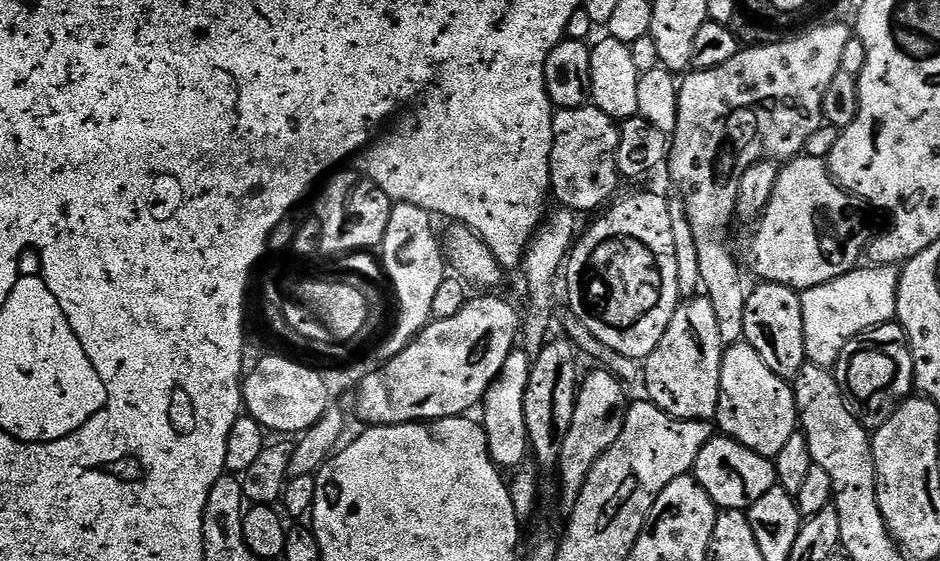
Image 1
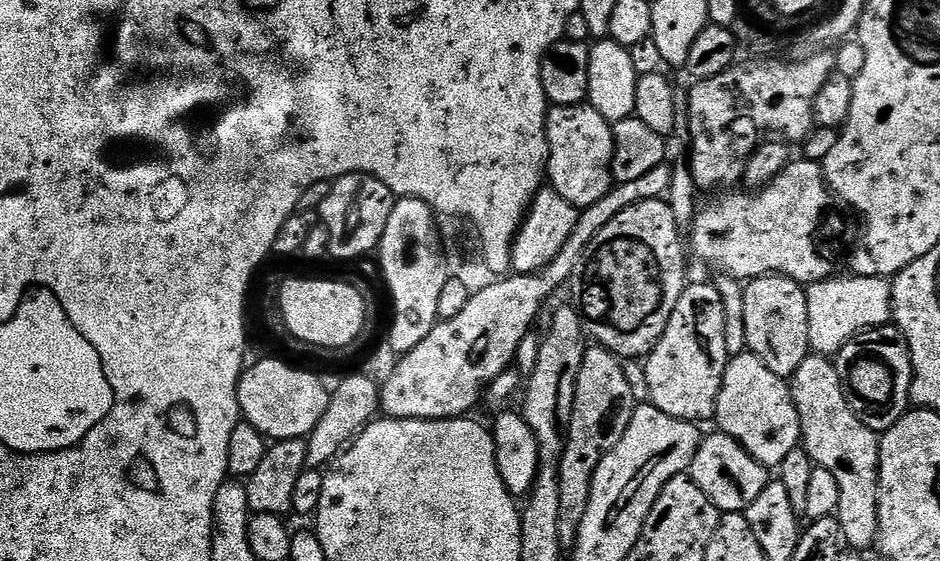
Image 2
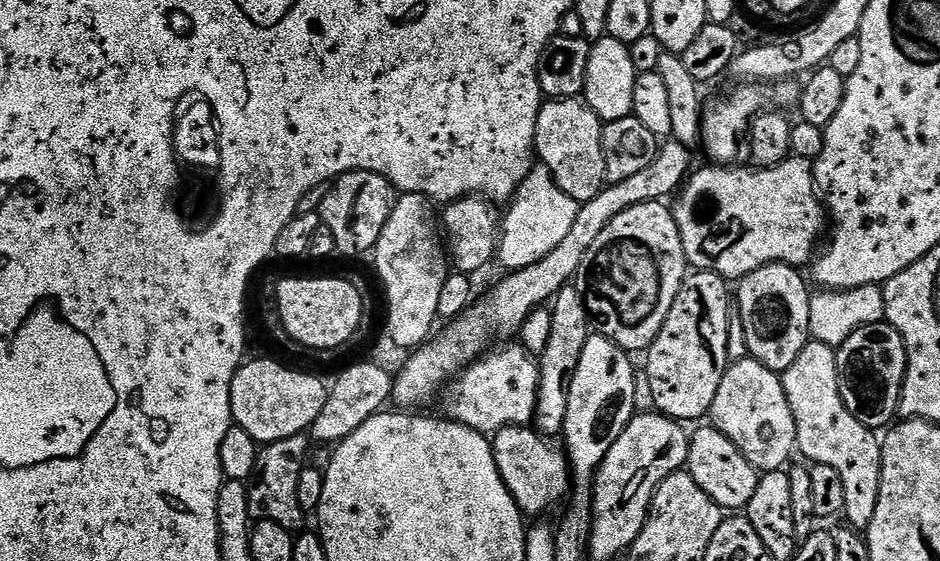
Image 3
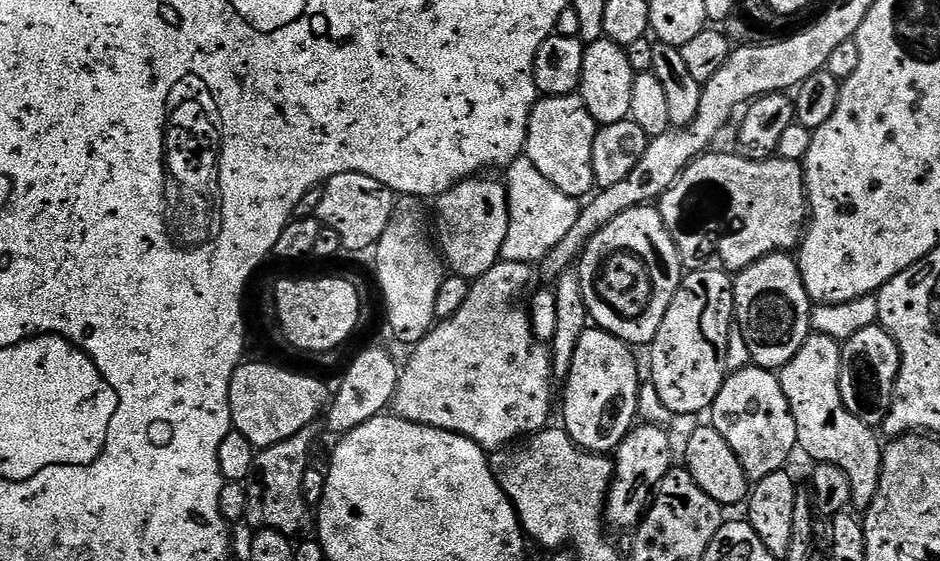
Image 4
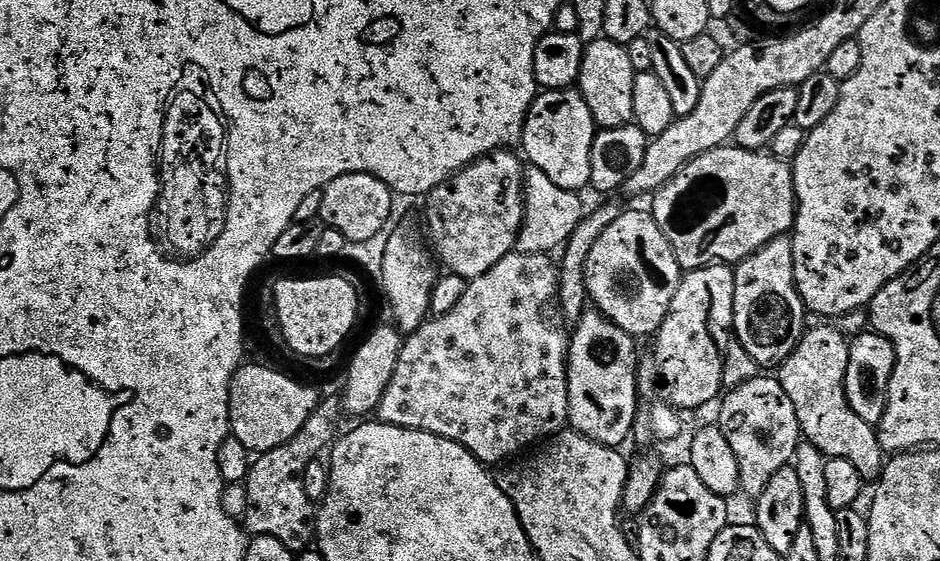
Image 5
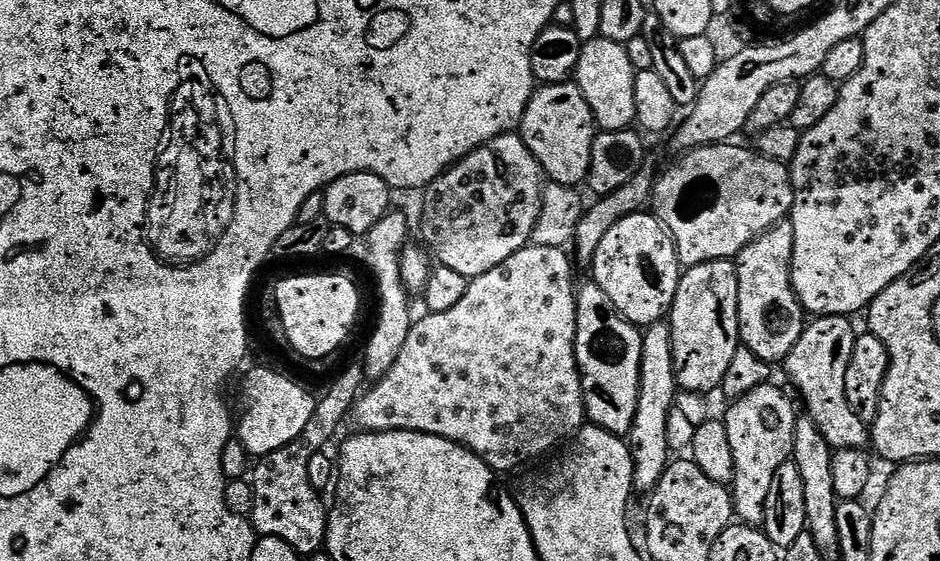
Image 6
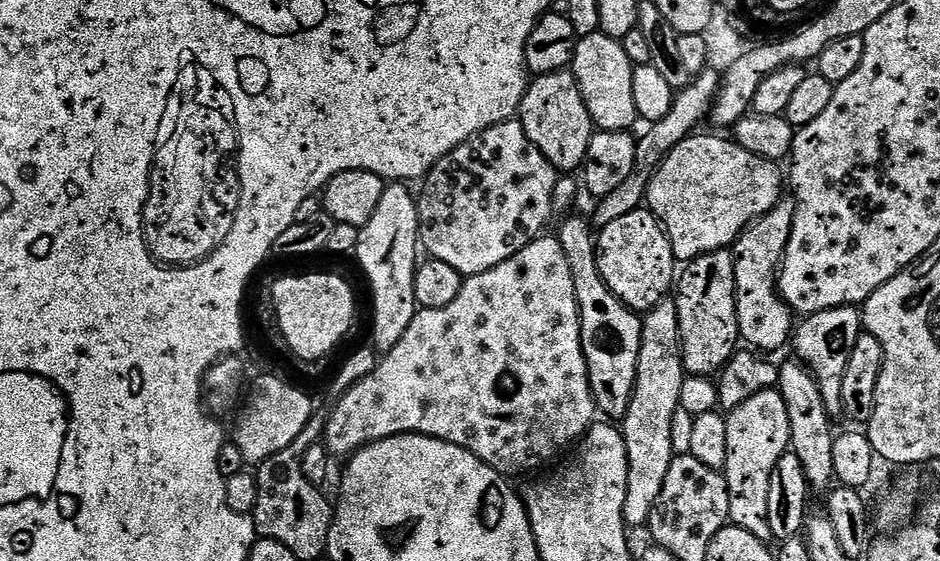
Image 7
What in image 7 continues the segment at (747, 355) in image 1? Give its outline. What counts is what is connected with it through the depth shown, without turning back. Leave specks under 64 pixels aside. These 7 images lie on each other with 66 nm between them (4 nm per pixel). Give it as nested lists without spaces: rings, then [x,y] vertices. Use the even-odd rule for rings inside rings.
[[[779,390],[763,392],[744,402],[742,406],[731,409],[726,416],[728,425],[728,462],[722,475],[730,490],[729,521],[735,527],[754,534],[765,542],[773,539],[770,528],[770,486],[776,467],[785,452],[789,451],[790,414]]]

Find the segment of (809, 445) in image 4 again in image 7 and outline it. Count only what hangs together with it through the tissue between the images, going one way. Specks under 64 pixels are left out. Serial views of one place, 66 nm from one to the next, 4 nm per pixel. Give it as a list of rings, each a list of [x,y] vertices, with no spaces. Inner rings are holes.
[[[859,307],[831,308],[814,312],[803,317],[794,332],[795,355],[801,364],[811,372],[818,382],[829,413],[836,414],[843,409],[842,382],[846,374],[846,366],[850,362],[850,354],[854,354],[854,346],[862,335],[862,312]]]

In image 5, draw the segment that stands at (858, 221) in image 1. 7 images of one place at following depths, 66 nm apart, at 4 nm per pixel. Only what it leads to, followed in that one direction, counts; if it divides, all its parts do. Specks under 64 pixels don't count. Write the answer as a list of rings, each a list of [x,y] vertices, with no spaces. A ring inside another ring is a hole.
[[[735,146],[710,150],[689,162],[665,188],[655,193],[653,200],[656,201],[650,207],[650,214],[666,234],[684,270],[711,264],[735,266],[771,240],[787,237],[796,223],[796,187],[791,163],[767,151],[751,152]]]

